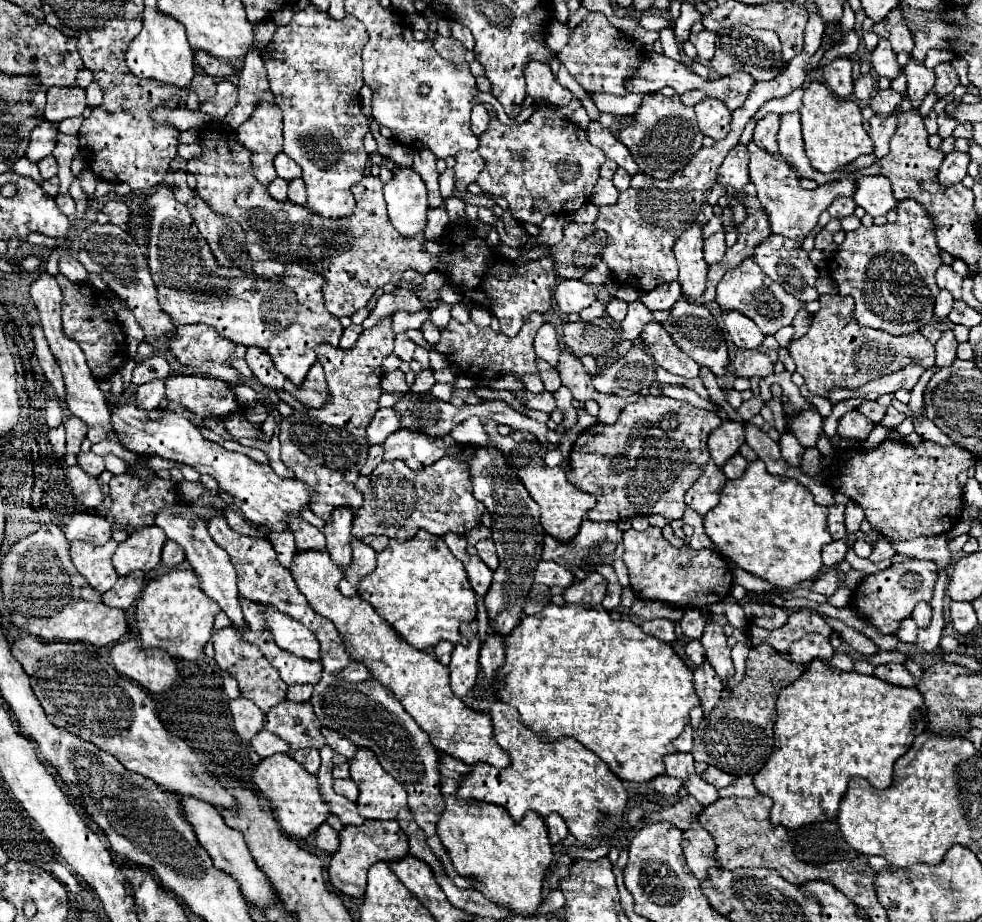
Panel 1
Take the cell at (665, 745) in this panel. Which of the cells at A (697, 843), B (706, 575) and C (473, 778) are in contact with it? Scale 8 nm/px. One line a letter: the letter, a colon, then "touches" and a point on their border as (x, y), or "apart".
A: apart
B: apart
C: touches (560, 737)

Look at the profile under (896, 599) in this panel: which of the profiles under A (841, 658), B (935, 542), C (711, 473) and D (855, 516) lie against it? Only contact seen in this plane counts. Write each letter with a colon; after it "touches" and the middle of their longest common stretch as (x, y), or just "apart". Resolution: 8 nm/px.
A: apart
B: touches (927, 560)
C: apart
D: apart

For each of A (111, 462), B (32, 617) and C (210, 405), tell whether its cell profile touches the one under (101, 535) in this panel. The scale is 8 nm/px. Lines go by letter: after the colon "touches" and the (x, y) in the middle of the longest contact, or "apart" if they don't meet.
A: apart
B: touches (64, 535)
C: apart

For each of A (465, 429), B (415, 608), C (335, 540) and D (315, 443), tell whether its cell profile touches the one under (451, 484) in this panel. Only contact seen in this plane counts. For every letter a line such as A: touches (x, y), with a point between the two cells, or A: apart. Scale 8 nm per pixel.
A: touches (470, 443)
B: touches (415, 534)
C: touches (352, 524)
D: touches (360, 492)

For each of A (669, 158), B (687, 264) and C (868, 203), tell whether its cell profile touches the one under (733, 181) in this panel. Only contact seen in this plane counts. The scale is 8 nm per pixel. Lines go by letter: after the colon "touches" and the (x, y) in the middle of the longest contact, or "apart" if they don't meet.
A: apart
B: apart
C: apart

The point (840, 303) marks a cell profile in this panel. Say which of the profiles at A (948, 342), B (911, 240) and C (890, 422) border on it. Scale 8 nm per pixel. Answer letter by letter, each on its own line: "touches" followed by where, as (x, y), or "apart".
A: touches (935, 355)
B: touches (872, 327)
C: apart

